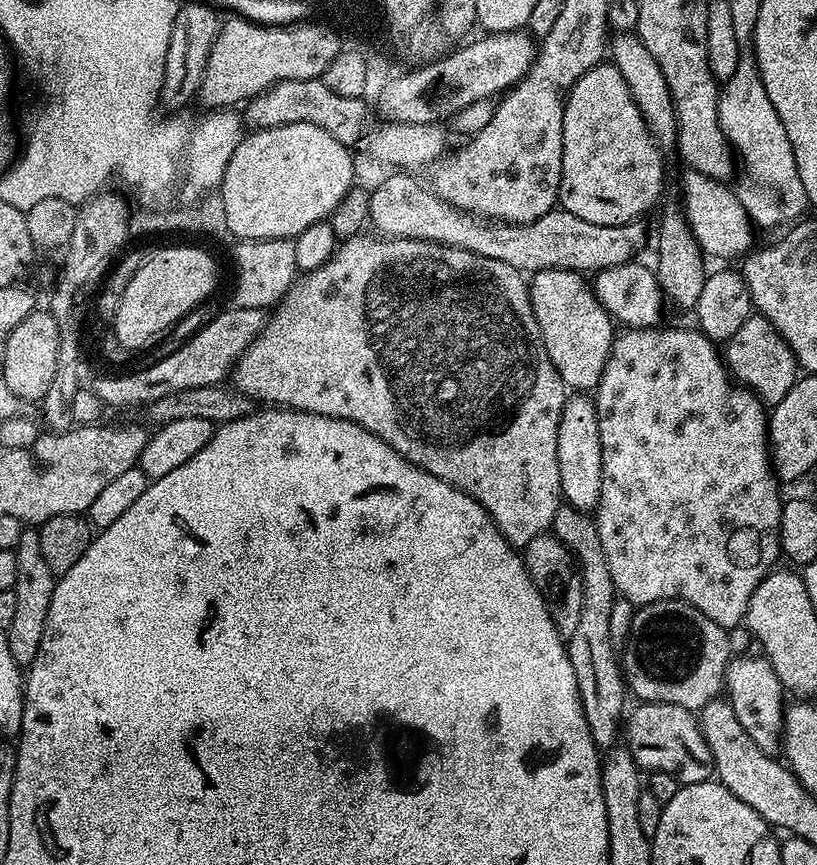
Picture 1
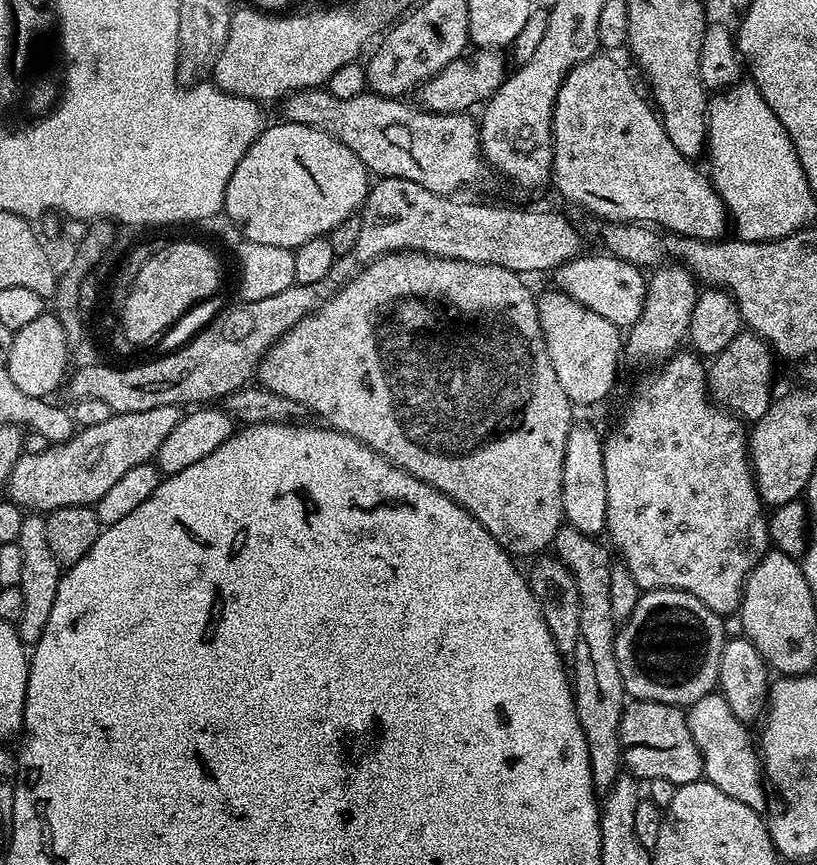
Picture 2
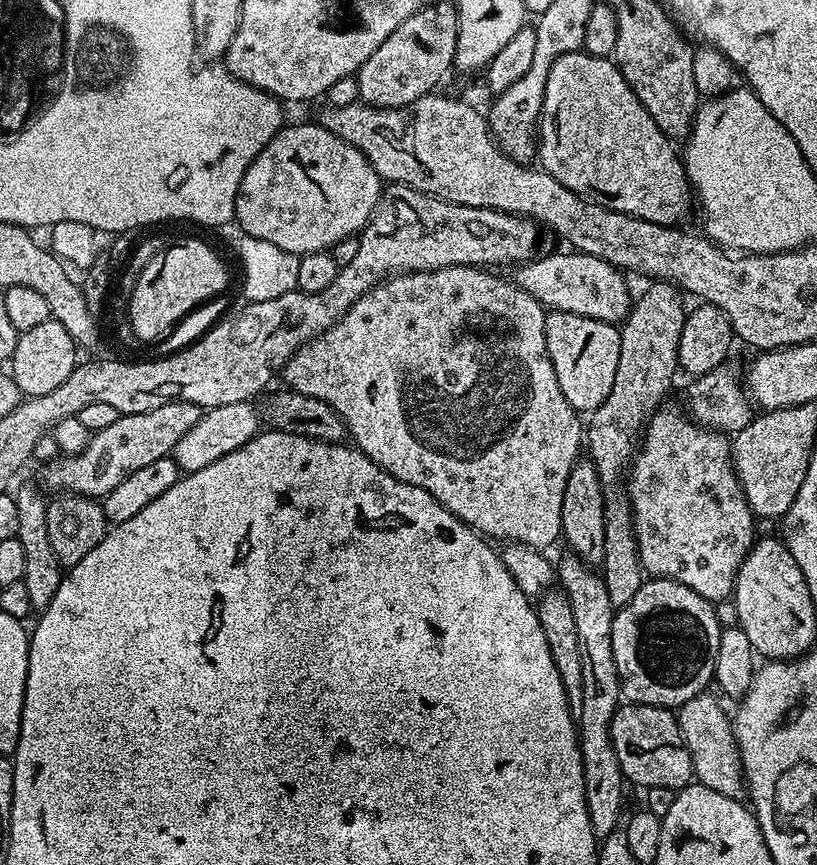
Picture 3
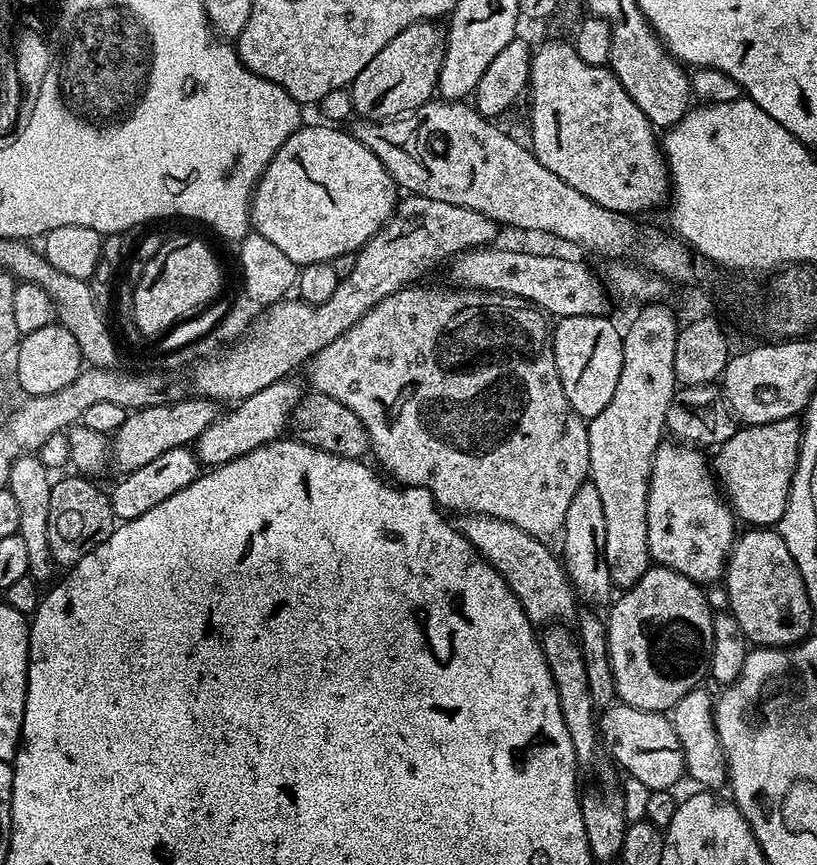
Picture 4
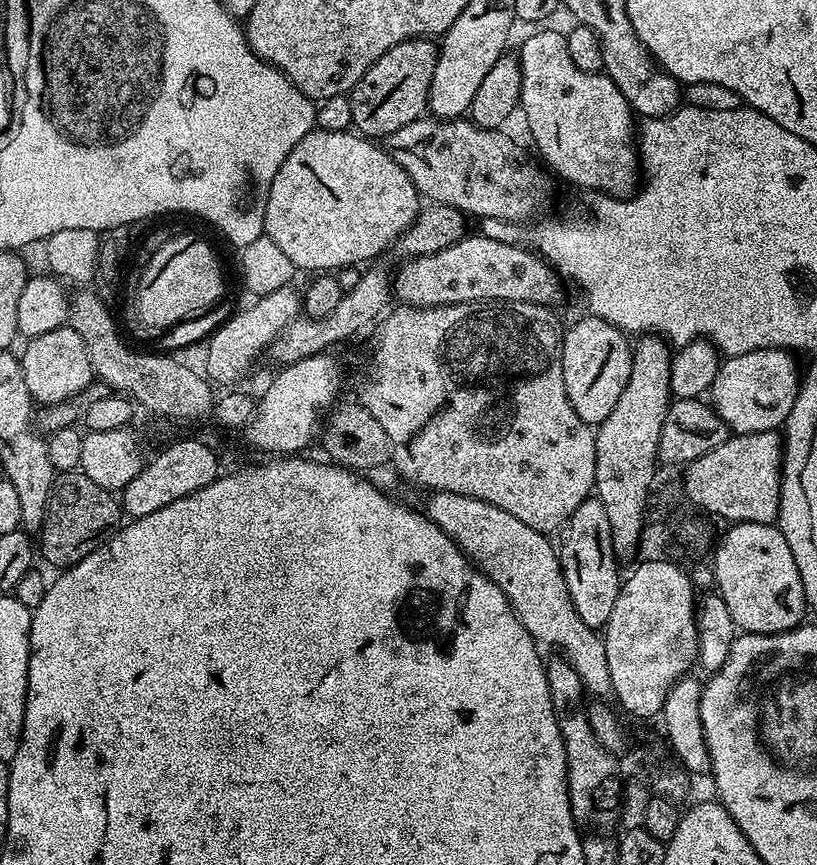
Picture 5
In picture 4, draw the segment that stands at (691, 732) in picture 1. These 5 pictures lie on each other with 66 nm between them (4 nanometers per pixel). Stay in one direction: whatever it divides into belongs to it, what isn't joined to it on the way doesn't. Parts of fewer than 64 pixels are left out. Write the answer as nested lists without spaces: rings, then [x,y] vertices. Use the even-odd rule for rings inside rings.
[[[613,703],[599,713],[598,736],[603,747],[605,744],[613,756],[609,757],[625,773],[628,771],[648,792],[675,789],[675,784],[685,779],[682,742],[678,742],[678,734],[674,734],[674,726],[665,713],[647,712],[629,704]]]

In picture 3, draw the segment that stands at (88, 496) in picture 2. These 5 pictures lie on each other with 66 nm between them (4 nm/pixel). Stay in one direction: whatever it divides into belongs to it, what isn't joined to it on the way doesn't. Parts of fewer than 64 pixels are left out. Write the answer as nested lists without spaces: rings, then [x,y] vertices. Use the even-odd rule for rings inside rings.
[[[170,402],[166,406],[154,406],[154,410],[146,410],[146,414],[120,415],[118,422],[113,422],[111,426],[106,426],[106,430],[98,430],[97,432],[91,433],[88,437],[87,446],[80,451],[79,456],[61,455],[55,460],[47,461],[46,468],[48,468],[48,473],[45,474],[44,480],[53,488],[53,493],[56,494],[79,494],[93,498],[103,498],[110,490],[114,490],[114,486],[118,486],[118,482],[122,482],[122,478],[130,478],[130,474],[134,474],[134,470],[142,470],[142,466],[147,466],[149,462],[158,462],[158,458],[171,456],[174,446],[178,444],[179,439],[182,438],[182,434],[186,434],[186,430],[190,430],[190,426],[194,426],[194,422],[198,422],[201,411],[201,408],[194,402]]]

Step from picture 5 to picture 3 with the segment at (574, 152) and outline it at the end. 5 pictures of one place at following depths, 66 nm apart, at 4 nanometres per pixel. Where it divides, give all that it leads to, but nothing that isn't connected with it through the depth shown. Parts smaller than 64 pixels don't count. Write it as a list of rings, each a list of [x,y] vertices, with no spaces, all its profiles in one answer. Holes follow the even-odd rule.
[[[581,50],[562,54],[550,66],[538,129],[538,164],[579,196],[646,222],[683,225],[691,212],[693,215],[694,193],[684,173],[681,153],[672,144],[675,143],[658,130],[658,122],[646,114],[646,106],[638,102],[630,82],[622,78],[615,59],[598,58]]]

